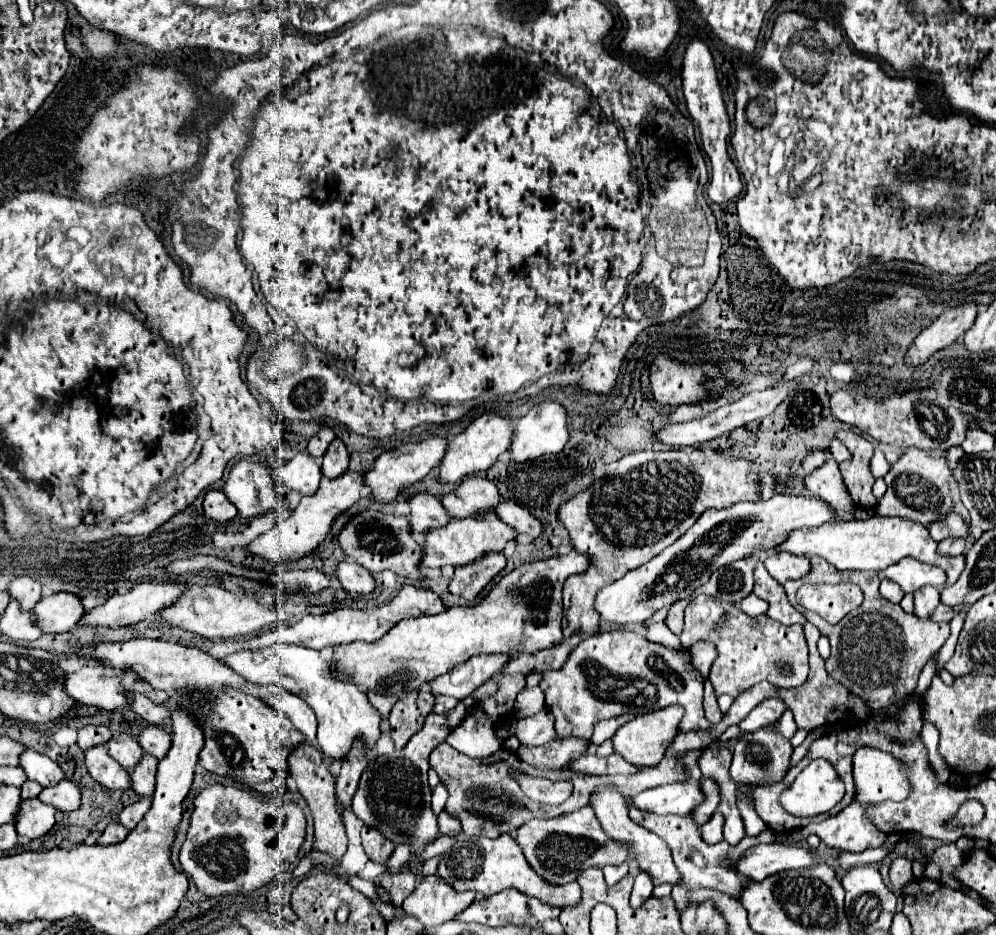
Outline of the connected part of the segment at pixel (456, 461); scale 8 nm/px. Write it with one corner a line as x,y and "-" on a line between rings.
483,414
477,420
473,420
461,434
449,440
445,458
439,464
439,474
435,476
441,484
455,484
465,476
471,476
475,472
483,472
489,466
495,464
495,460
507,452
511,444
511,436
515,430
515,422
509,418
499,418
495,414

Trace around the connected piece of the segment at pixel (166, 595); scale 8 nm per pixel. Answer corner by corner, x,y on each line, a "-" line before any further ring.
139,582
135,584
135,588
131,592
127,592
125,596
109,596
101,606
93,608
91,612
85,612
85,616
81,616
81,620
77,622
77,626
107,626
107,628
121,628
121,626
129,626
129,624
137,624
139,620
149,620
153,618
161,608
173,604
187,586
183,584
171,584
171,582

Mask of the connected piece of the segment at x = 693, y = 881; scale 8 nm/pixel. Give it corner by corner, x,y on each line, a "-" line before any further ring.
629,800
629,816
631,816
631,820
635,820
639,826
647,828
649,832
657,834
659,838
663,838
663,840
669,844
669,848
671,848
671,852
673,852
673,860
675,860
675,864
677,864
677,870
683,874
683,882
685,882
685,884
674,885
671,892
671,897
675,902
679,914
681,914
687,906
686,893
690,888
713,888
713,890
725,892
725,894
729,894
729,896
733,896
733,898
737,900
737,896
741,896
743,880
741,880
741,876
739,876
737,872
733,872
731,864
723,864
723,860
727,860
727,858
731,858
731,856
733,856
733,860
737,860
737,858
741,856
741,852
745,852
745,848
749,848
751,844
759,844
759,842
761,842
761,844
763,844
763,842
785,842
785,836
787,836
787,834
783,834
783,836
777,834
777,836
775,836
775,832
771,832
771,830
767,828
767,830
765,830
761,836
757,836
757,838
745,836
737,846
729,846
729,844
725,844
725,842
719,842
719,844
709,846
709,844
705,844
705,842
701,840
699,828
697,828
697,824
693,822
691,816
673,818
673,816
657,816
657,814
651,814
651,812
641,812
641,810
637,810
637,808
631,804
631,800

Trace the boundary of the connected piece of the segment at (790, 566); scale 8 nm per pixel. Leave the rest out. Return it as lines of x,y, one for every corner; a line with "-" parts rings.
775,552
765,558
765,568
779,584
785,584
787,580
799,580
809,574
809,558

